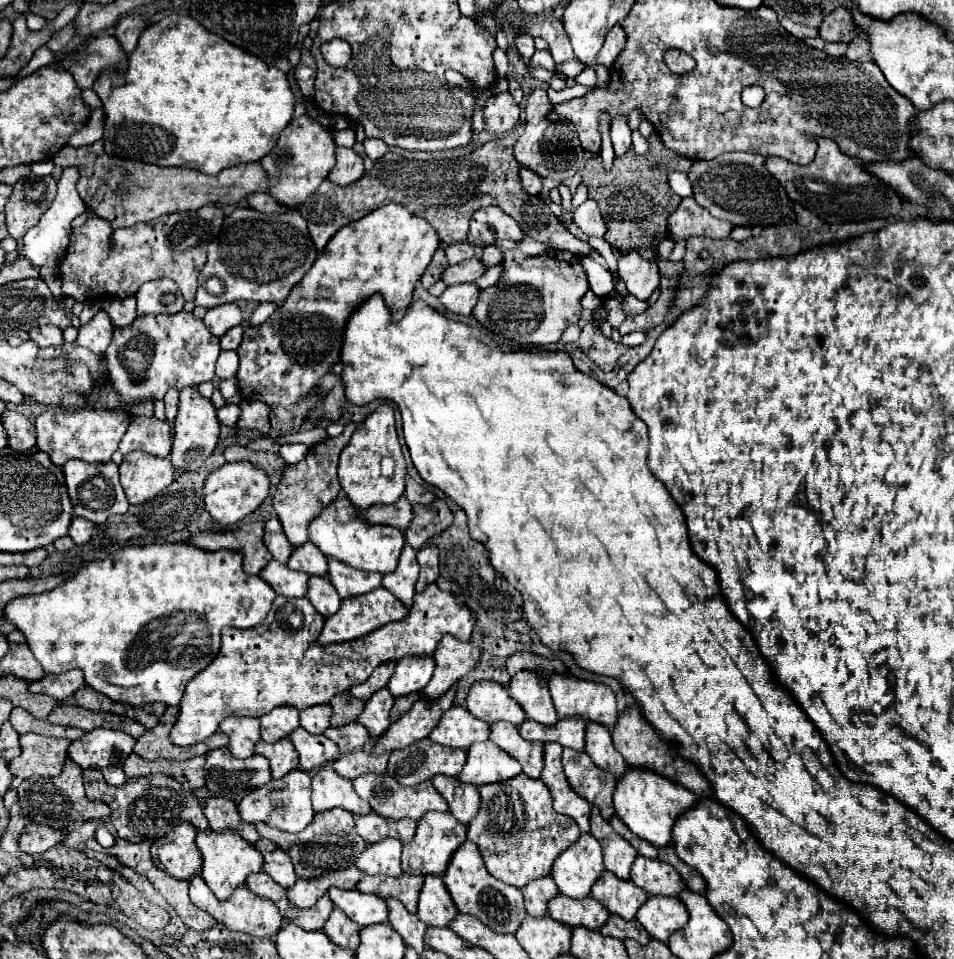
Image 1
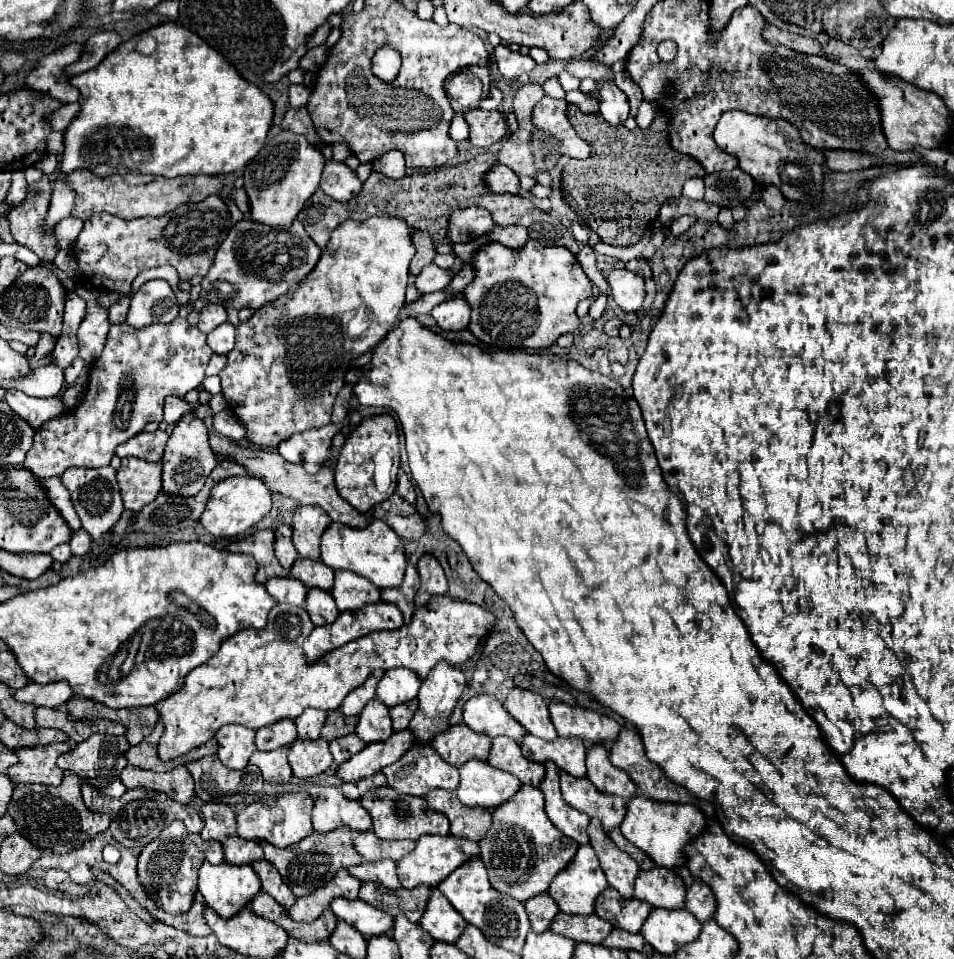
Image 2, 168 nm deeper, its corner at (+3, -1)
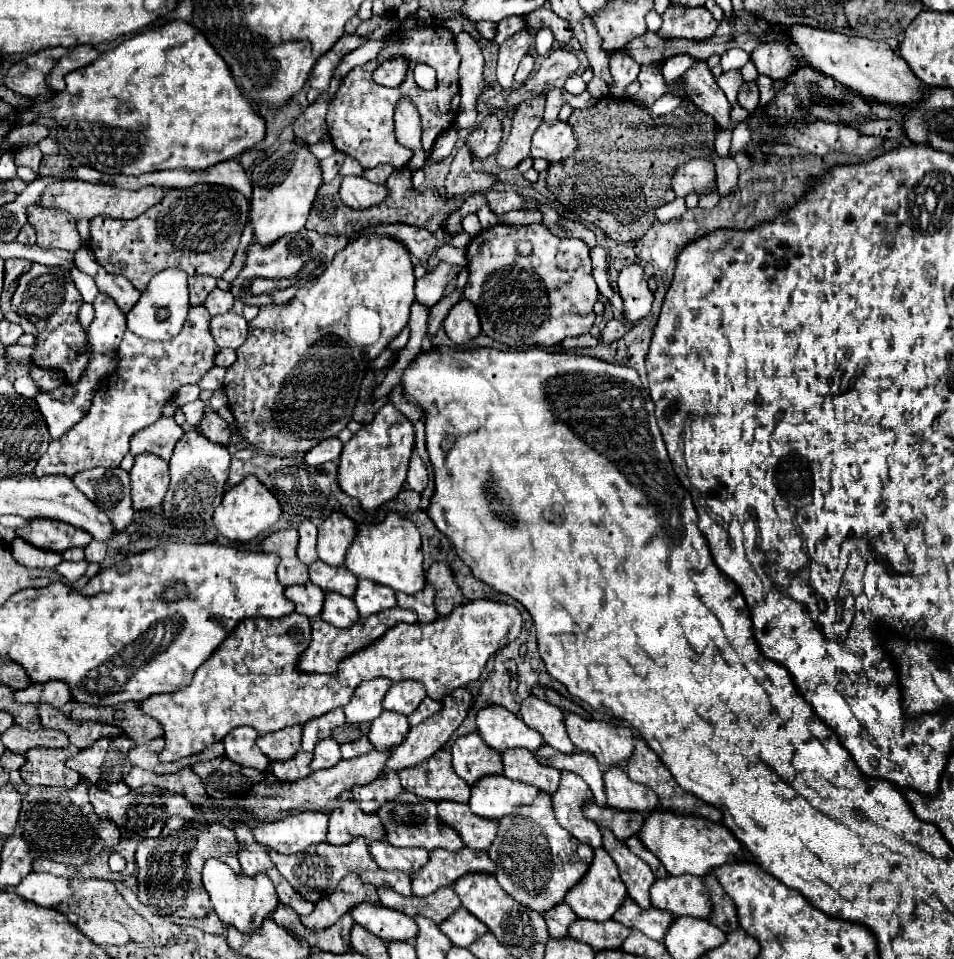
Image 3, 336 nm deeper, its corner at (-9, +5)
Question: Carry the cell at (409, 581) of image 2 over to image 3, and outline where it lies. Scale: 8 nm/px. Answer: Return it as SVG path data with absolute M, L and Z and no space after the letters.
M426 584L424 590L408 596L408 594L396 594L398 606L400 608L408 608L414 610L418 614L418 622L420 624L428 624L432 620L436 620L436 610L434 610L434 586Z

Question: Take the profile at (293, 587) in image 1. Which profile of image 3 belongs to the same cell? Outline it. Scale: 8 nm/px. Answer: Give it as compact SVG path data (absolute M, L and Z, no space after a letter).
M306 582L306 584L296 584L284 588L284 594L288 600L296 604L296 612L306 614L308 618L316 618L322 610L324 602L324 590L320 590L316 584Z

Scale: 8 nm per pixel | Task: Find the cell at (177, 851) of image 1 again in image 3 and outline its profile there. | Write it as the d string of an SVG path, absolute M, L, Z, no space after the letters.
M172 816L158 838L146 838L136 848L138 900L154 906L160 914L200 918L210 912L210 898L202 886L202 866L208 858L220 858L234 872L240 872L238 842L234 830L222 824L206 824Z

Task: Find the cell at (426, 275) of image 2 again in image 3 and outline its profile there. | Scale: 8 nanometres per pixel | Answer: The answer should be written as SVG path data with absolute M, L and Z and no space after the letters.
M438 262L434 270L426 272L420 280L416 280L416 300L426 306L434 306L442 298L452 278L454 278L454 272L450 270L450 264Z

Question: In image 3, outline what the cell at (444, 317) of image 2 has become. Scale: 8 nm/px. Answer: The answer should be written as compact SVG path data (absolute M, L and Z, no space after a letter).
M462 298L450 308L442 326L452 342L466 344L470 338L476 338L480 334L480 318L476 306L466 298Z

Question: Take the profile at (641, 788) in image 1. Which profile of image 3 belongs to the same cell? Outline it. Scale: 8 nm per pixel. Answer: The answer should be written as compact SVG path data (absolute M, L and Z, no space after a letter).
M668 810L648 812L638 832L638 838L666 866L668 874L672 876L680 876L680 874L706 876L712 872L714 866L746 858L744 846L734 838L734 834L722 822L712 822L706 818L696 818L696 816L672 814Z

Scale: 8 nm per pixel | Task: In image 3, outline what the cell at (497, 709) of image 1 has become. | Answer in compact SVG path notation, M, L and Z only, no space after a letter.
M504 706L480 708L476 722L482 740L498 752L508 748L528 748L534 752L542 746L540 734L536 734L536 730L526 726L520 716L508 712Z

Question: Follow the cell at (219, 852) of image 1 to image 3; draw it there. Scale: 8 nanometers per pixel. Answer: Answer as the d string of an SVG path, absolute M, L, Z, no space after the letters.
M210 858L204 864L202 882L210 894L212 908L216 910L220 920L224 924L236 926L240 932L246 932L246 934L254 932L264 922L264 918L268 918L270 912L278 906L278 894L272 886L272 880L266 874L256 874L254 878L244 874L234 874L224 862L216 858Z

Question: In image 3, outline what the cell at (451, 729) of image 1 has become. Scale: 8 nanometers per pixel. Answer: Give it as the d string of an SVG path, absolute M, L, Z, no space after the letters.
M478 732L460 736L454 740L452 748L452 766L460 778L468 784L474 784L486 774L502 772L502 756L498 750L488 748Z

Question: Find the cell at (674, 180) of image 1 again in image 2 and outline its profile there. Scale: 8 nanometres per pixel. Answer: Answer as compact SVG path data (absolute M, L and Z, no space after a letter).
M692 178L684 184L682 194L688 194L692 200L702 200L704 198L704 180L702 178Z

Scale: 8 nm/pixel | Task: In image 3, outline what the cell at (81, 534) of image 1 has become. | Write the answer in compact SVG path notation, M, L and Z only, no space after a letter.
M92 540L84 550L86 550L86 560L88 562L98 562L100 564L106 556L106 544L98 542L98 540Z

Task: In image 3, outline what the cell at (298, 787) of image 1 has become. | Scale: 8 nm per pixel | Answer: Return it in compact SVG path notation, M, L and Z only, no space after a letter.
M320 810L294 812L284 820L262 822L254 828L256 842L280 854L304 852L310 844L326 842L328 814Z

